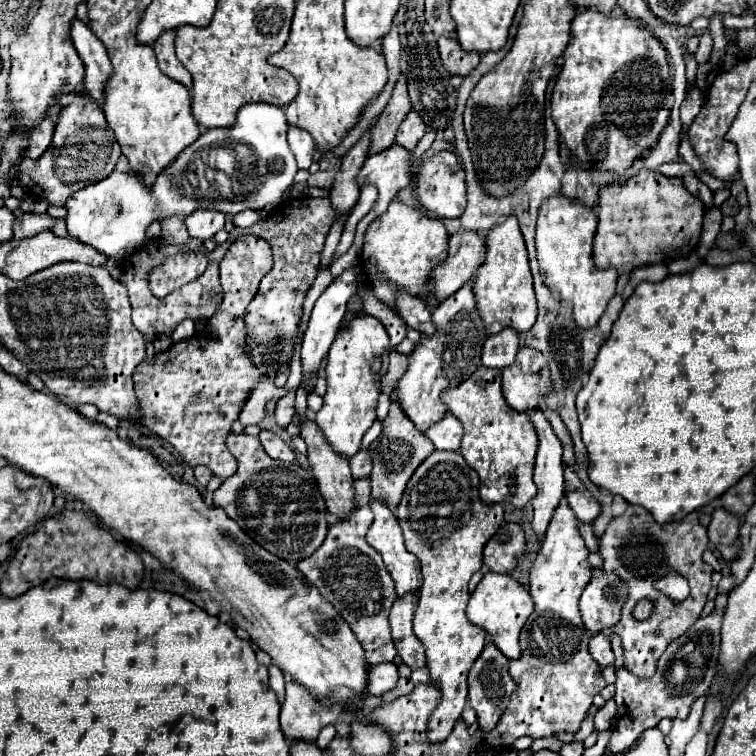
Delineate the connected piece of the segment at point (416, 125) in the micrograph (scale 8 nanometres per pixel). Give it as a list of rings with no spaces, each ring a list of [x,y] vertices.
[[[408,112],[408,116],[404,118],[404,122],[402,122],[400,128],[398,128],[396,144],[404,146],[406,150],[414,150],[416,142],[424,136],[424,132],[426,132],[426,126],[424,126],[420,114],[412,114],[412,112]]]

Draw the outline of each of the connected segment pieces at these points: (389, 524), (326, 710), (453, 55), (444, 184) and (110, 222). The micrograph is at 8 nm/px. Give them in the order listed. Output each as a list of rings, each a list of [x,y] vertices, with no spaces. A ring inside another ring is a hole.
[[[370,500],[370,508],[374,512],[374,522],[366,534],[366,540],[372,548],[376,548],[384,560],[386,570],[390,572],[394,584],[396,584],[396,596],[402,598],[404,594],[418,594],[418,590],[422,588],[422,574],[420,574],[420,562],[414,554],[410,554],[404,546],[402,540],[402,530],[396,522],[396,516],[392,514],[392,510],[388,510],[388,506],[384,506],[384,502],[372,502]]]
[[[288,682],[286,700],[280,712],[282,732],[288,742],[316,742],[320,730],[328,724],[334,724],[344,712],[346,710],[338,704],[324,706],[322,702],[312,698],[304,686]]]
[[[450,36],[438,38],[438,50],[440,50],[440,58],[444,62],[444,68],[450,74],[466,76],[480,62],[480,54],[476,54],[476,52],[464,52],[460,48],[460,44],[456,42],[456,38],[450,38]]]
[[[438,152],[426,164],[414,162],[416,168],[416,198],[418,202],[438,218],[460,218],[466,206],[466,184],[464,184],[464,170],[456,160],[454,152]]]
[[[246,104],[238,112],[234,128],[216,128],[202,134],[156,178],[152,188],[146,188],[142,178],[134,172],[122,174],[114,170],[108,178],[72,194],[64,204],[68,236],[96,248],[108,258],[120,260],[124,254],[132,254],[136,246],[144,244],[146,228],[154,220],[168,214],[192,214],[198,208],[206,208],[234,216],[244,210],[262,210],[268,204],[280,204],[284,190],[298,172],[296,158],[286,142],[286,132],[288,124],[282,108],[272,104]],[[218,146],[236,150],[236,160],[240,162],[240,166],[236,166],[238,174],[226,176],[202,164],[208,160],[208,152]],[[268,164],[278,164],[278,174],[270,172]],[[200,180],[204,180],[206,186],[200,186]]]

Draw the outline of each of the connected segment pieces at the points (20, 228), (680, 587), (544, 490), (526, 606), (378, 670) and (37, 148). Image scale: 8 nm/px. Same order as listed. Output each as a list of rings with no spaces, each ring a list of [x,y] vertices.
[[[18,214],[14,220],[14,240],[36,236],[42,230],[48,230],[54,224],[54,218],[48,214]]]
[[[674,570],[668,572],[666,576],[658,578],[656,588],[676,604],[684,602],[688,598],[688,582],[684,578],[680,578],[680,574],[676,574]]]
[[[538,408],[538,410],[532,410],[530,412],[530,420],[532,424],[536,426],[536,432],[538,432],[538,440],[540,440],[540,446],[538,446],[538,454],[536,454],[536,466],[534,466],[534,482],[538,486],[538,494],[536,498],[532,500],[532,508],[534,508],[534,518],[532,518],[532,532],[536,536],[536,540],[542,540],[544,534],[546,534],[546,528],[550,524],[550,518],[554,514],[554,508],[558,506],[560,498],[564,496],[564,460],[562,460],[562,444],[560,440],[556,438],[556,434],[552,432],[552,426],[550,422],[546,420],[544,412]]]
[[[488,572],[480,584],[476,586],[476,590],[472,592],[468,606],[466,606],[466,616],[474,626],[484,628],[492,642],[496,644],[496,648],[506,656],[506,658],[520,658],[520,630],[524,626],[524,622],[528,620],[528,616],[532,614],[532,598],[528,594],[526,588],[522,588],[514,578],[504,576],[504,574],[496,574],[496,572]]]
[[[382,662],[382,664],[368,666],[366,694],[382,696],[384,692],[392,690],[396,686],[396,682],[398,682],[398,672],[396,672],[396,666],[392,662]]]
[[[44,118],[40,122],[40,126],[36,126],[36,130],[32,130],[30,134],[30,148],[28,148],[28,158],[40,158],[42,152],[50,146],[52,142],[52,134],[54,134],[54,120],[52,118]]]

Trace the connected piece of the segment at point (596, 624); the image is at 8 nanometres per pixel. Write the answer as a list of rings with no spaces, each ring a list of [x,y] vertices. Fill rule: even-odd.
[[[594,570],[588,588],[580,598],[580,612],[592,634],[610,630],[620,620],[620,610],[628,600],[628,590],[618,574]]]

